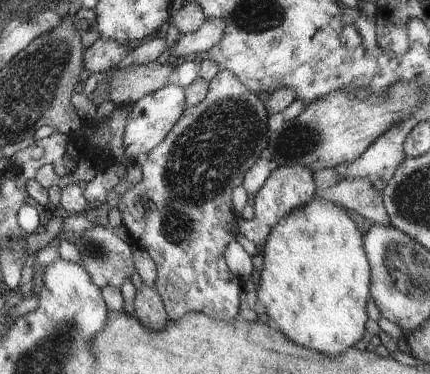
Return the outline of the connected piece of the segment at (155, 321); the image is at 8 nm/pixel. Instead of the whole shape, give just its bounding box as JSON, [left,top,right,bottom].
[133,285,170,331]

